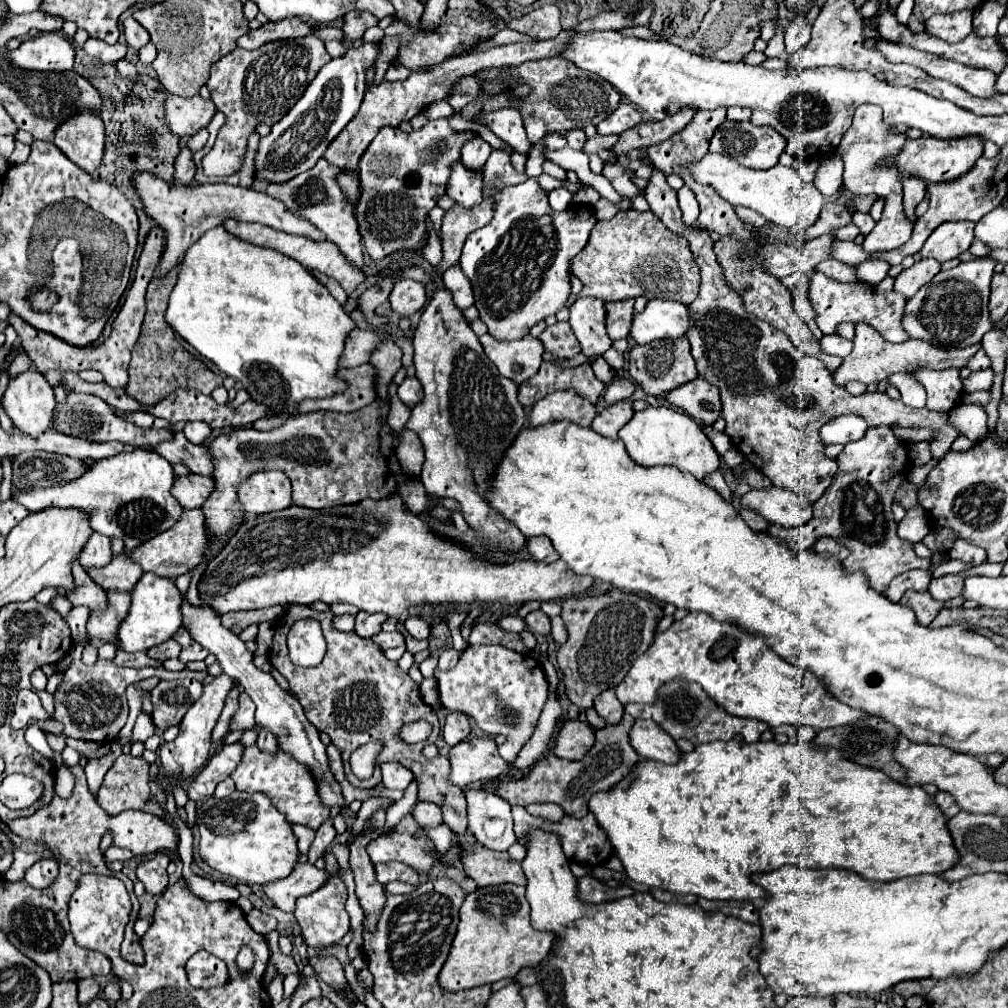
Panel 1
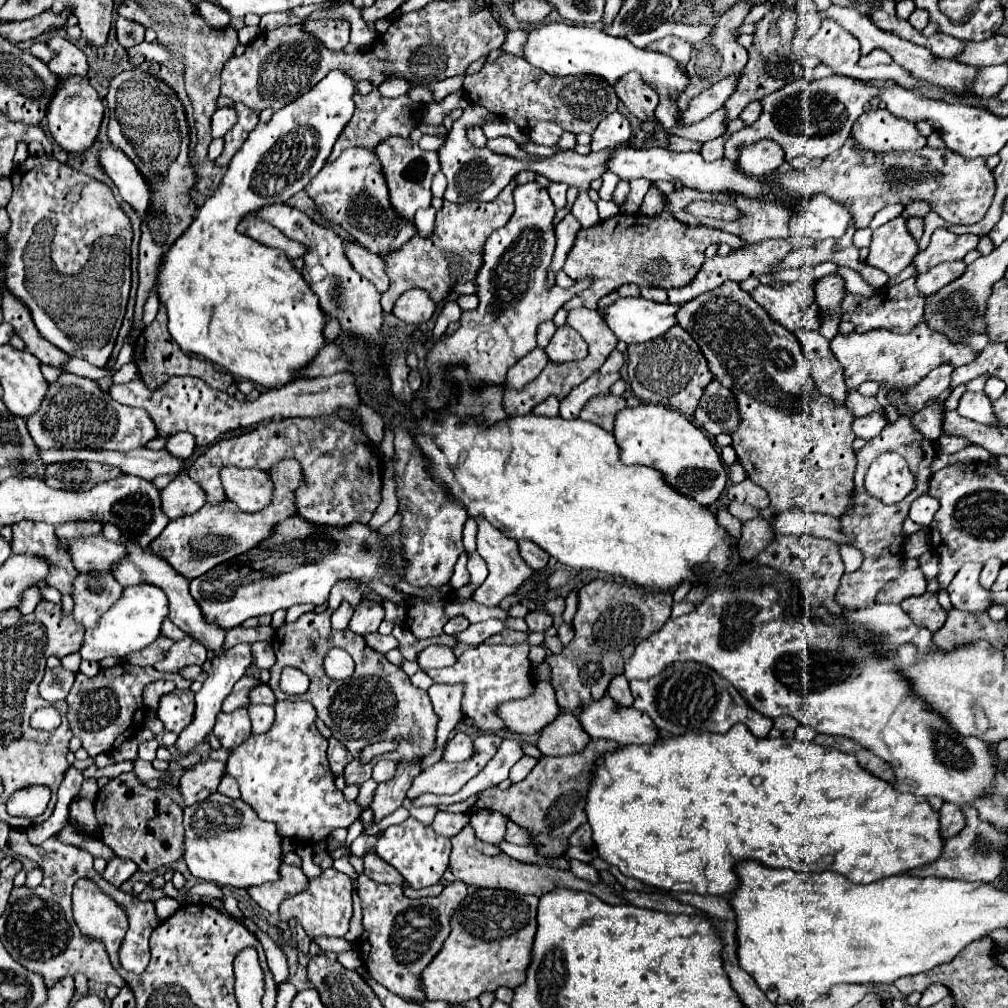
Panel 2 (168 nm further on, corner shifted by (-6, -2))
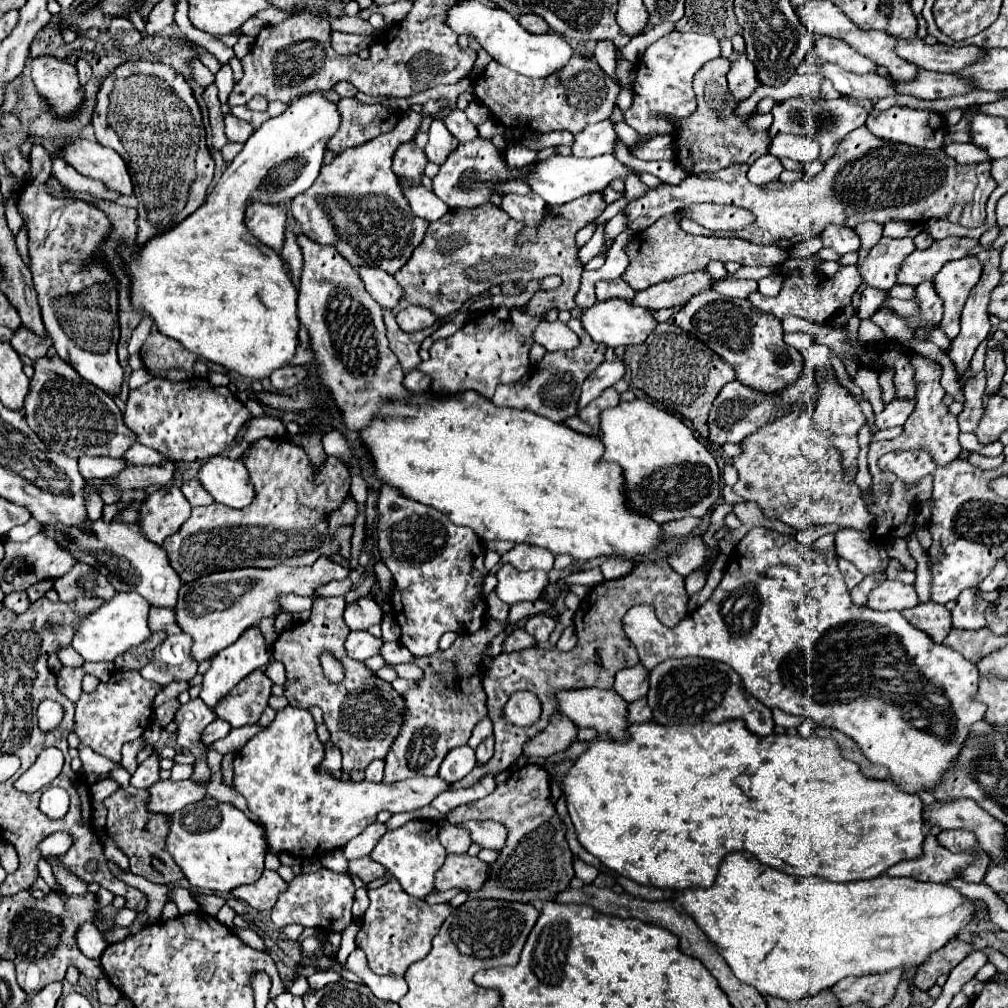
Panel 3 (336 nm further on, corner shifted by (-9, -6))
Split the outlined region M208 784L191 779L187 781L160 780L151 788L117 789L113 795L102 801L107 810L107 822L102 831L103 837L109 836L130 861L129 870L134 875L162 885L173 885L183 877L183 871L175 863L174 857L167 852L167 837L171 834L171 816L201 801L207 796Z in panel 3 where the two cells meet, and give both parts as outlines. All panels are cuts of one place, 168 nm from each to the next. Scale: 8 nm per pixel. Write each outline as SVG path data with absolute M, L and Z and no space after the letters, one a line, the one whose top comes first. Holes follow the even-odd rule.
M191 779L187 781L160 780L151 788L148 809L152 812L172 815L185 809L187 805L192 805L201 801L207 796L208 784Z
M133 786L117 789L113 795L106 797L102 803L107 810L107 822L102 835L111 837L117 848L128 857L131 873L169 887L184 877L174 857L167 852L167 837L171 834L172 820L170 815L149 810L148 801L150 801L148 788Z

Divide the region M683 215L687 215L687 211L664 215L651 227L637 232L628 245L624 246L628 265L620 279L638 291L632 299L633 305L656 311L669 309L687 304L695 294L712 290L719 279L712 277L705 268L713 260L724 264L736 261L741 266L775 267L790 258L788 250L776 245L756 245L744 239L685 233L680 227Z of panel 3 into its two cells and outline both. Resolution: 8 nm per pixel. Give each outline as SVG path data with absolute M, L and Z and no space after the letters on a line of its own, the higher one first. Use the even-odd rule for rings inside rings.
M687 211L681 214L667 214L655 221L651 227L639 231L624 246L628 265L620 279L636 291L644 291L653 285L676 279L706 268L709 262L718 260L724 264L736 261L741 266L775 267L790 258L789 251L776 245L756 245L750 241L737 238L720 238L714 236L695 236L685 233L680 227L680 220Z
M703 268L691 274L676 277L638 291L632 299L633 305L646 309L660 310L682 306L695 294L712 290L719 279L715 279Z

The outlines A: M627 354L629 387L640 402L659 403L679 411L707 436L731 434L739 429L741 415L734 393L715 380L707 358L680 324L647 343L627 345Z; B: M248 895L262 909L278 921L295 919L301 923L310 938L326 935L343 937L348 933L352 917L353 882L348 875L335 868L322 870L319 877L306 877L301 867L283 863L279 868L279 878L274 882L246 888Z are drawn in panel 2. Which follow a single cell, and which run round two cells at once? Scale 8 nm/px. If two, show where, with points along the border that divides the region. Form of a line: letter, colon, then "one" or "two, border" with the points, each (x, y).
A: two, border (714, 380), (703, 389), (692, 418)
B: two, border (309, 878), (306, 888), (288, 896), (279, 905), (277, 918)

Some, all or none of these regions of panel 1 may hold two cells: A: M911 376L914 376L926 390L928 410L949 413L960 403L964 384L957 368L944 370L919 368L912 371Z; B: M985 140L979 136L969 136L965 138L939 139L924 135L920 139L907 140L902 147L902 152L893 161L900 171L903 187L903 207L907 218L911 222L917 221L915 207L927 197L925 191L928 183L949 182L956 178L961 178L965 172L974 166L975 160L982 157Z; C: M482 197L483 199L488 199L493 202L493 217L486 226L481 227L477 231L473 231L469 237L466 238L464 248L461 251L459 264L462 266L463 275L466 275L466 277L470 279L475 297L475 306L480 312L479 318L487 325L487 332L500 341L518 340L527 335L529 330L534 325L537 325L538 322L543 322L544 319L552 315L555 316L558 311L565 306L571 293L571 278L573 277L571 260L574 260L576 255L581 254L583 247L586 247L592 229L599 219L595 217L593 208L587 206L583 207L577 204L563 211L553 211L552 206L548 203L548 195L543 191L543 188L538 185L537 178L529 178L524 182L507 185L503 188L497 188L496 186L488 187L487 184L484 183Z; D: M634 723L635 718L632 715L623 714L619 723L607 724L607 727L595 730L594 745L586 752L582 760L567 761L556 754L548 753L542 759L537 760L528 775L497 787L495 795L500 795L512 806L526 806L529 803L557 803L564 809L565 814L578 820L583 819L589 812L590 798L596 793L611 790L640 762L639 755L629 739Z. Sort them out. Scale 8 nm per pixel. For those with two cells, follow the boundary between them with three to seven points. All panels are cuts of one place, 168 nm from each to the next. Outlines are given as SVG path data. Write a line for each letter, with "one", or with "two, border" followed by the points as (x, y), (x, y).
A: one
B: two, border (903, 176), (916, 174), (926, 184)
C: one
D: one

